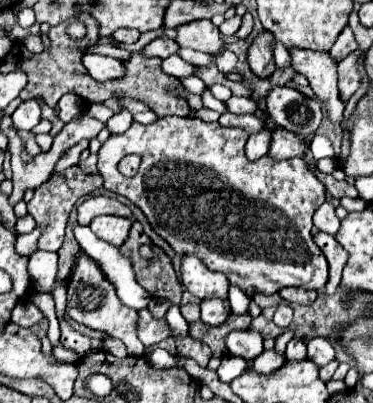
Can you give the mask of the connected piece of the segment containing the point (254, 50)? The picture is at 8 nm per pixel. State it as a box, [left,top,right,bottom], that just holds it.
[249,30,277,78]

